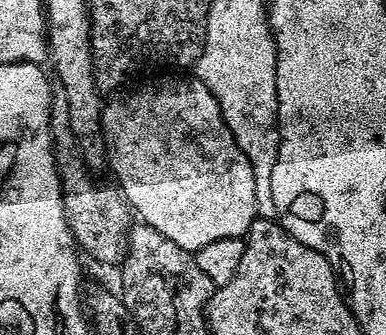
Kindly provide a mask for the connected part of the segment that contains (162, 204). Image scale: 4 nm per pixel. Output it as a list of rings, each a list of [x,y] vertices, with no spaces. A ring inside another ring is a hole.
[[[196,76],[190,78],[157,78],[154,82],[145,82],[142,86],[137,86],[134,90],[126,89],[124,92],[117,92],[112,95],[113,98],[104,103],[101,107],[101,131],[105,137],[105,156],[107,159],[108,169],[113,169],[116,185],[124,194],[130,207],[135,211],[144,225],[155,228],[167,236],[167,240],[175,240],[179,248],[195,252],[203,248],[203,244],[211,244],[214,240],[227,240],[228,238],[244,239],[249,233],[251,224],[257,217],[257,201],[255,200],[255,176],[251,164],[240,148],[235,144],[231,132],[221,115],[219,104],[215,96],[209,89],[201,83],[201,79]]]

